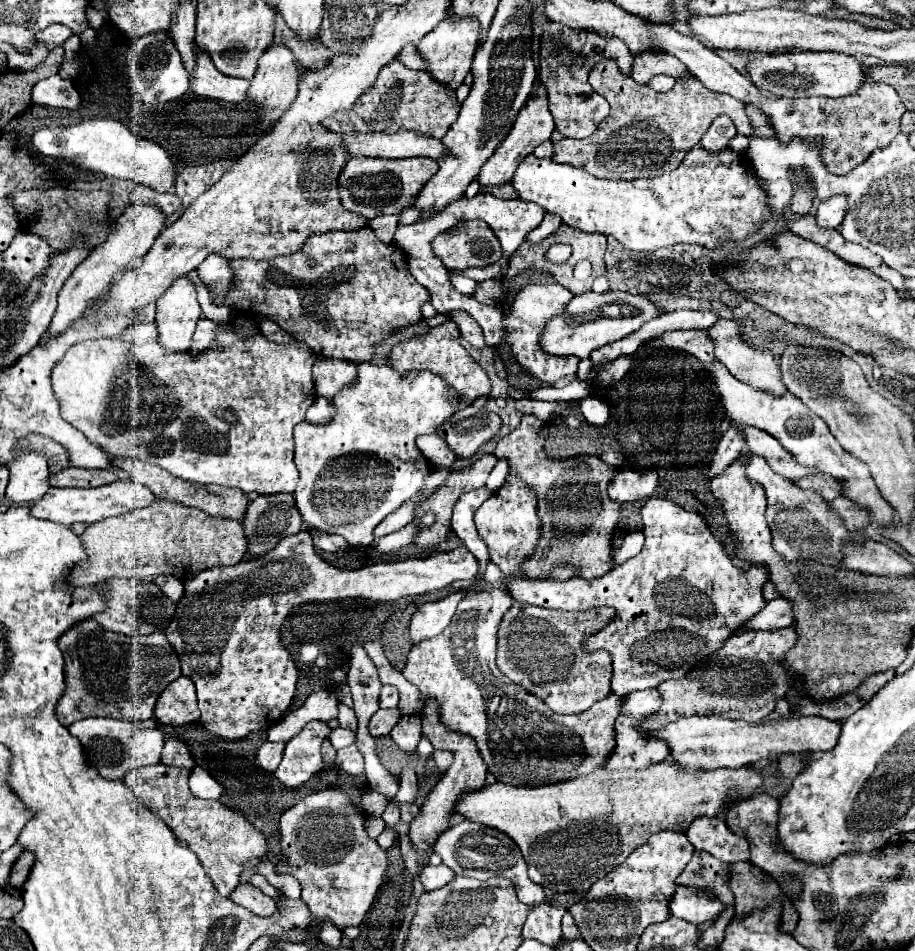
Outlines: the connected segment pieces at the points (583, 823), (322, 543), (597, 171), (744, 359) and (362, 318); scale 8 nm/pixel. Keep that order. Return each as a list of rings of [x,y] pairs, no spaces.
[[[660,762],[646,770],[606,770],[598,768],[590,776],[578,776],[574,780],[546,784],[546,786],[510,786],[504,782],[486,784],[480,790],[462,794],[454,810],[466,820],[480,822],[484,826],[496,828],[508,834],[528,864],[528,876],[542,888],[554,892],[576,892],[582,894],[590,888],[592,882],[604,876],[606,864],[622,864],[622,860],[640,844],[644,844],[652,834],[662,830],[674,830],[686,834],[690,824],[700,818],[712,818],[724,808],[726,800],[748,798],[762,784],[762,776],[752,768],[740,768],[728,772],[728,768],[712,772],[676,772],[676,768],[666,768],[668,764]]]
[[[314,532],[314,546],[324,550],[324,552],[342,552],[346,550],[346,540],[334,534],[322,534],[322,532]]]
[[[602,60],[592,70],[590,84],[594,92],[608,100],[610,114],[600,122],[590,138],[562,138],[560,142],[554,142],[552,160],[560,164],[570,164],[574,168],[584,168],[596,178],[654,178],[676,168],[684,160],[686,152],[690,152],[702,140],[716,116],[732,118],[738,134],[752,134],[744,104],[732,100],[732,96],[708,92],[698,80],[690,80],[686,84],[676,82],[670,92],[660,94],[646,84],[638,84],[632,78],[620,76],[614,60]]]
[[[718,318],[716,324],[712,324],[710,328],[706,328],[706,336],[714,342],[714,356],[738,378],[744,380],[748,384],[752,384],[754,388],[764,388],[768,392],[786,392],[786,386],[782,382],[782,374],[780,374],[780,362],[768,352],[768,350],[754,350],[752,346],[748,346],[746,342],[740,342],[740,330],[738,330],[738,322],[734,320],[726,320],[726,318]]]
[[[360,228],[354,232],[328,232],[310,236],[304,246],[276,260],[258,262],[258,260],[232,260],[236,268],[236,284],[232,284],[232,296],[228,300],[214,300],[214,304],[224,304],[238,308],[242,312],[264,312],[274,320],[282,330],[296,332],[316,356],[320,358],[340,358],[354,364],[366,362],[372,358],[372,346],[392,334],[398,326],[408,326],[422,320],[420,308],[428,302],[428,292],[412,280],[408,272],[408,260],[396,244],[380,242],[372,228]]]

